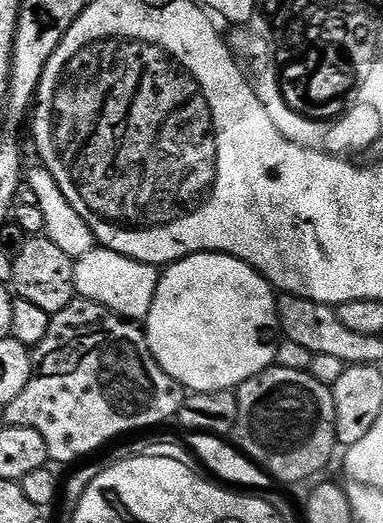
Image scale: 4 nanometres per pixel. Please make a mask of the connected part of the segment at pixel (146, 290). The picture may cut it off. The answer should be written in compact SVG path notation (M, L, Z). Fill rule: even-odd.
M96 248L79 258L74 265L75 293L78 297L93 300L128 320L146 320L149 316L149 308L153 308L157 284L161 277L160 267L150 266L102 248Z

